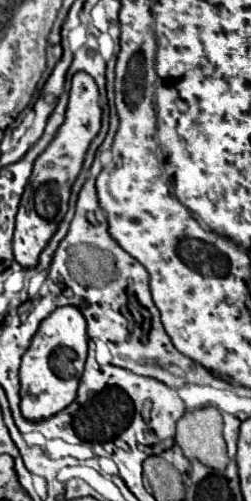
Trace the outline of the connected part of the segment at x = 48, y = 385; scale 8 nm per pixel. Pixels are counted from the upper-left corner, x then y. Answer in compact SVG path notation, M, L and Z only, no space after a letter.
M60 307L40 323L20 365L20 411L28 421L50 419L76 399L88 351L86 321L76 307Z

